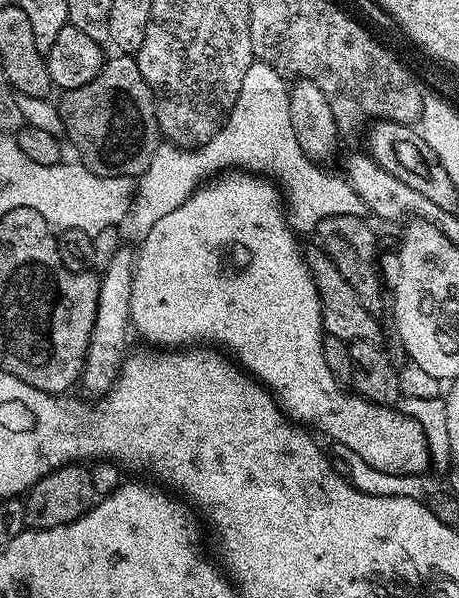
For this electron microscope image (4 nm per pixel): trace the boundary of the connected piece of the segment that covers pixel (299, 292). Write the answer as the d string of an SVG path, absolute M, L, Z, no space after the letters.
M233 170L228 174L218 175L208 182L202 183L194 190L171 214L163 214L155 226L140 241L141 249L138 247L135 252L133 262L133 281L131 282L131 302L129 303L129 318L132 327L137 328L141 336L146 336L149 340L161 344L157 346L185 346L190 342L209 342L214 340L217 344L226 344L228 355L244 371L248 372L254 380L260 382L277 397L281 411L290 420L310 429L318 428L325 436L330 436L337 443L337 446L347 450L355 450L363 462L367 462L376 472L395 472L407 476L419 476L429 468L431 459L427 438L419 422L406 416L403 411L393 406L384 404L372 404L370 400L365 400L357 395L356 391L341 393L342 385L333 377L331 370L327 370L327 361L323 359L323 329L321 327L321 299L315 290L313 275L305 265L302 245L297 245L298 237L289 226L286 209L283 207L280 195L270 190L268 184L258 175L250 174L244 170Z

